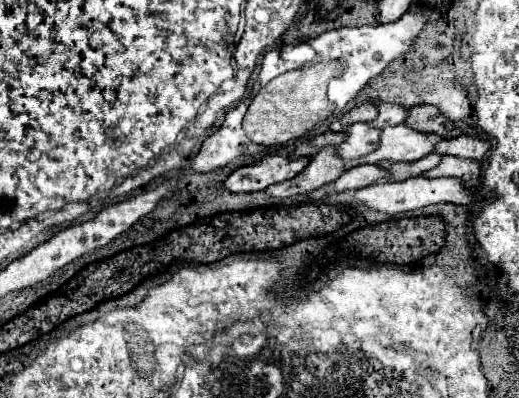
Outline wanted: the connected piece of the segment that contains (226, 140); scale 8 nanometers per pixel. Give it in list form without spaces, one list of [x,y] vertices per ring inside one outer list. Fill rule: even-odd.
[[[243,100],[233,110],[229,110],[225,114],[223,126],[203,142],[199,154],[191,162],[191,168],[195,172],[211,172],[215,168],[227,166],[231,160],[235,160],[243,154],[253,156],[253,154],[261,154],[265,150],[263,146],[251,142],[241,128],[243,116],[247,112],[247,104],[249,104],[249,100]]]

